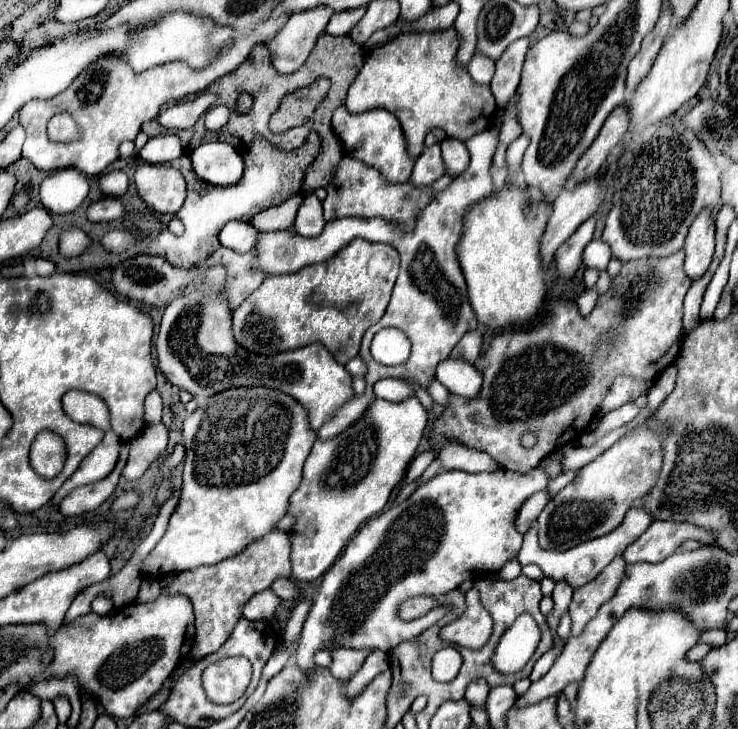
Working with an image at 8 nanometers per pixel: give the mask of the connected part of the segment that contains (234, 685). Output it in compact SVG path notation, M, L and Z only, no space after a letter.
M245 657L221 659L203 671L201 681L209 701L233 703L251 683L251 663Z

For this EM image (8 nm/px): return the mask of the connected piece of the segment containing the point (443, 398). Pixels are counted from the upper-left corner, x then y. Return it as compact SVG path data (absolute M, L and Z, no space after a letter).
M437 379L429 385L429 395L435 399L435 403L439 403L441 407L445 407L447 403L449 403L449 397L451 397L451 393L449 393L449 389L445 389Z

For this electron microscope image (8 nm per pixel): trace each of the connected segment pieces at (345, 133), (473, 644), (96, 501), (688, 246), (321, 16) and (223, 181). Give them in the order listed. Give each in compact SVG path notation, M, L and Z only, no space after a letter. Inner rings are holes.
M339 107L333 113L333 131L341 139L347 155L379 169L383 175L387 175L387 181L403 183L411 177L415 159L409 157L409 153L407 153L407 143L405 143L401 123L393 113L389 113L385 109L373 109L373 111L367 111L361 115L351 115L345 111L345 107Z
M469 589L465 597L467 597L465 613L459 619L444 626L439 636L454 645L479 649L487 643L492 633L493 622L491 622L491 615L485 611L485 607L479 601L477 589Z
M124 443L119 452L119 459L115 469L101 481L77 487L73 491L69 491L69 495L63 497L63 501L59 503L59 509L63 515L83 515L87 511L97 509L117 487L117 481L121 477L121 471L127 463L127 455L129 455L130 445Z
M705 209L705 213L699 213L699 217L693 221L687 241L685 241L685 273L691 281L701 279L715 253L715 217L717 211Z
M309 9L307 13L295 13L289 17L267 43L271 63L279 73L293 73L307 61L331 15L331 9Z
M209 141L189 153L195 173L213 185L235 185L243 177L243 155L229 143Z

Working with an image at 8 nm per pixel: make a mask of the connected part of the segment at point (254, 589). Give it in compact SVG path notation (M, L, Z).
M273 531L263 541L255 541L255 545L249 545L239 557L231 557L227 561L221 561L219 565L211 567L199 567L193 571L179 573L179 577L163 589L167 595L187 595L195 609L195 627L197 637L191 651L191 661L197 661L199 657L205 657L207 653L215 653L231 635L231 629L241 619L243 603L247 603L247 597L269 589L271 583L279 577L291 575L291 541L287 531Z

